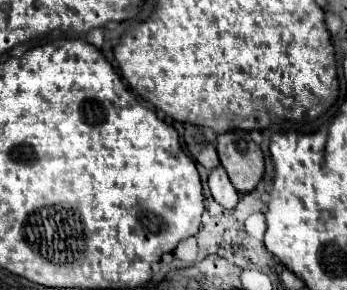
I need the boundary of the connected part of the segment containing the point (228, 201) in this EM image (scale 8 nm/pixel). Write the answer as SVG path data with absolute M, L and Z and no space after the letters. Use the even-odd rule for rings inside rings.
M222 165L214 167L208 175L208 185L210 185L210 191L212 191L212 197L226 209L232 209L236 207L238 203L238 191L234 189L234 185L230 183L226 171Z

